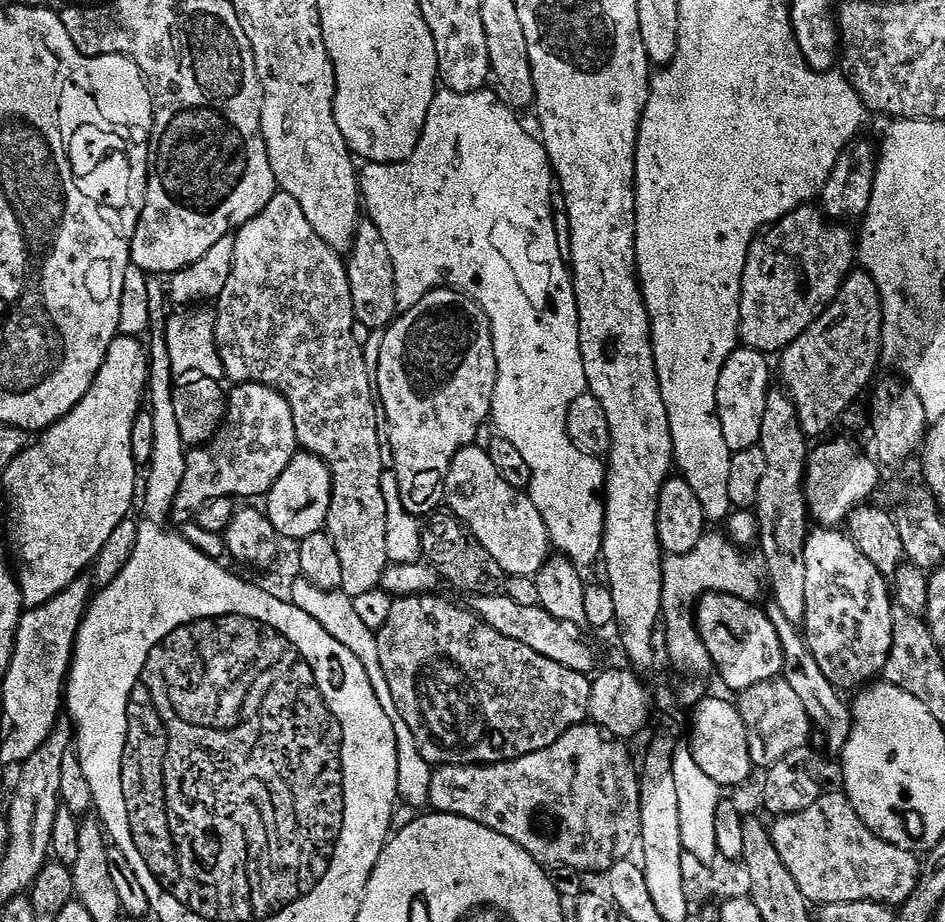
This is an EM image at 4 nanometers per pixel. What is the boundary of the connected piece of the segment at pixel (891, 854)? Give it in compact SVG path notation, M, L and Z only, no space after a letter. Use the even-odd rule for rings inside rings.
M825 791L818 802L814 802L814 806L806 806L806 810L798 810L798 814L775 817L770 824L770 833L774 850L778 850L778 858L782 858L790 878L798 882L798 890L802 890L804 897L813 905L869 900L899 906L907 902L910 894L914 894L914 886L918 886L922 864L917 853L902 850L881 836L875 836L858 818L854 806L843 791Z

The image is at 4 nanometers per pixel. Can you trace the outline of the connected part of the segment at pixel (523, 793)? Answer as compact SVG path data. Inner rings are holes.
M591 722L576 724L566 730L549 748L540 752L526 754L517 760L504 760L499 764L442 764L433 771L430 778L430 796L428 804L435 811L454 814L462 818L470 818L470 822L478 822L490 830L498 830L510 842L522 846L536 861L545 866L561 864L564 868L577 868L580 872L607 873L608 868L616 860L622 860L633 855L640 838L640 778L637 765L632 765L632 756L627 752L625 745L615 738L609 738L601 729Z

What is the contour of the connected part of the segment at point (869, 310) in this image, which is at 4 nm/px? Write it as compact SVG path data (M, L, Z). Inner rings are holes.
M863 270L848 273L840 293L834 298L832 305L814 321L789 348L784 349L780 360L780 372L784 375L783 391L794 402L798 422L804 435L809 438L823 437L832 427L839 425L843 414L855 405L866 389L873 383L877 375L876 367L882 364L880 339L882 338L882 300L878 294L878 286L872 275Z

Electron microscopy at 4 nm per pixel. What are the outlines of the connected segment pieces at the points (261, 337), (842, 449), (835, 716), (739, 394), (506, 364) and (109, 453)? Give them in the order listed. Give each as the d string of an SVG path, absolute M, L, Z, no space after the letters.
M277 191L275 196L263 208L253 220L248 220L235 233L236 245L234 246L234 262L230 270L230 278L226 278L226 287L222 294L214 301L214 315L216 317L216 350L220 355L224 374L233 385L238 384L265 384L271 388L277 388L281 395L288 400L288 405L294 416L294 430L296 431L297 445L303 451L310 452L319 460L323 460L328 466L328 472L332 475L332 499L328 501L328 522L326 531L336 551L336 557L342 570L342 582L340 588L347 596L366 594L378 587L384 570L389 561L386 554L386 501L382 494L382 474L386 470L386 452L382 447L382 432L376 427L381 427L382 420L378 415L378 400L374 395L374 380L370 375L370 364L364 361L364 352L352 333L352 328L357 327L356 315L352 309L350 298L350 282L348 281L348 269L341 253L336 252L318 234L314 234L314 226L306 222L306 214L302 214L302 206L290 198L290 194Z
M827 440L809 451L808 468L804 472L804 501L808 504L809 517L819 527L836 528L847 521L855 508L871 501L868 499L880 484L881 469L871 457L860 456L859 450L850 441Z
M775 604L767 607L767 614L775 632L779 636L780 646L783 650L783 670L781 677L789 683L794 694L801 699L802 706L806 708L807 716L817 729L822 730L826 736L826 748L830 755L839 757L845 748L852 729L851 709L847 703L842 704L839 691L833 687L830 681L818 667L808 646L800 635L799 629L779 610Z
M737 346L726 358L722 374L718 374L716 391L716 416L722 426L722 438L731 452L750 450L760 443L762 434L762 414L766 414L766 398L770 391L768 385L769 357L753 348Z
M492 90L479 92L437 91L434 102L430 106L430 114L426 118L426 126L420 135L414 154L401 164L370 164L365 163L359 169L360 195L362 208L367 219L378 226L378 234L382 234L382 242L386 242L386 250L390 250L390 262L394 266L394 286L396 287L396 307L403 310L414 306L420 298L436 288L452 288L469 296L486 314L492 323L492 341L494 342L494 358L498 362L498 378L492 395L491 423L496 423L500 436L520 455L522 463L528 467L532 477L528 480L526 495L534 502L538 514L542 514L542 522L546 522L548 539L551 547L559 555L572 561L577 566L592 564L601 559L604 547L604 500L602 493L606 488L606 468L595 456L582 454L578 446L570 442L570 434L566 430L566 414L570 406L579 396L588 392L586 366L582 362L582 346L580 345L580 323L578 322L578 306L572 285L572 273L565 258L558 248L558 234L555 233L557 217L552 214L552 192L554 196L554 173L552 164L543 143L535 135L524 129L517 113L507 108L500 97Z
M117 335L112 341L112 345L108 347L106 358L102 362L102 366L98 370L98 374L94 378L94 382L90 386L90 390L86 390L86 394L80 402L72 410L66 413L62 419L56 424L50 425L39 433L40 436L29 443L28 448L24 452L18 454L16 458L11 460L9 464L3 468L2 476L4 476L4 504L8 507L8 544L11 559L14 561L14 575L20 594L24 599L25 609L40 608L46 602L50 602L50 598L54 598L62 590L69 588L75 580L81 577L84 567L86 569L93 563L102 546L109 541L110 534L120 522L130 516L132 511L132 499L138 496L138 480L136 484L136 472L138 466L134 462L134 454L130 450L130 430L134 430L134 418L142 411L142 405L146 400L146 389L148 387L148 354L143 343L140 344L132 336Z

